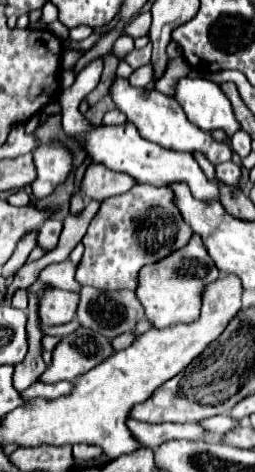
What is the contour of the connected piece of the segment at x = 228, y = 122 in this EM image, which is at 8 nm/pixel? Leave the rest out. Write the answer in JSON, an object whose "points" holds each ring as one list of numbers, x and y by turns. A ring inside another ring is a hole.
{"points":[[179,78,173,98,179,102,187,118,205,132,221,128,227,132,227,136,231,136,235,130,239,130,227,96,207,78]]}

